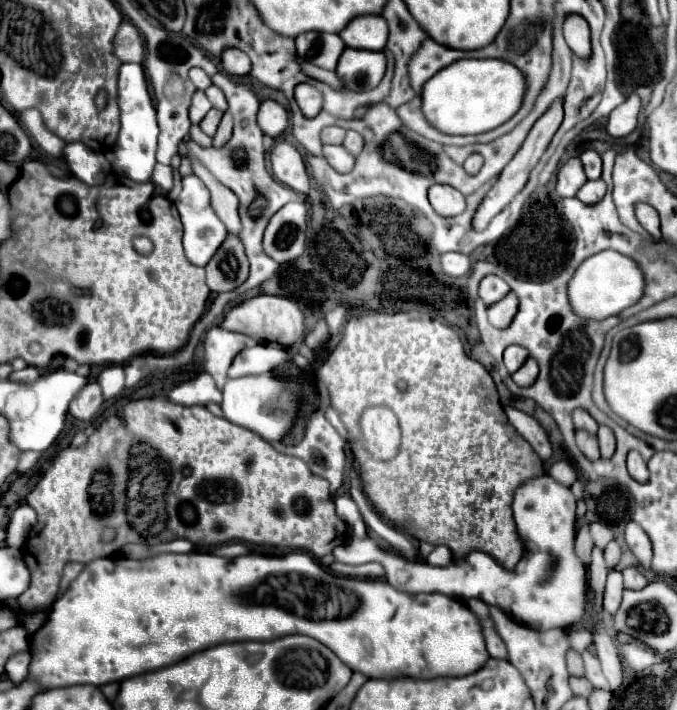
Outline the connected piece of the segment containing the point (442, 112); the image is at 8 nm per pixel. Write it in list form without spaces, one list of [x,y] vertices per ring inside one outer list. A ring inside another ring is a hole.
[[[461,59],[431,77],[421,93],[427,121],[449,135],[487,133],[509,121],[523,103],[525,75],[503,59]]]

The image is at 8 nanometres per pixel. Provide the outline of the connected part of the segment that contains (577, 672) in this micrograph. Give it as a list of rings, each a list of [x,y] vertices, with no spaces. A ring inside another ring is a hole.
[[[575,651],[567,653],[567,665],[569,665],[569,673],[571,675],[585,677],[585,673],[583,673],[583,659],[581,659],[579,653],[575,653]]]

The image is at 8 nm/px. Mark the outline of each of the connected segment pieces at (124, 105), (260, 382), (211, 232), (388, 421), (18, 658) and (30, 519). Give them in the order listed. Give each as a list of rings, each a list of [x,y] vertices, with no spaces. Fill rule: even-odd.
[[[123,63],[119,71],[119,109],[121,109],[121,131],[117,145],[113,147],[115,163],[113,169],[127,175],[133,181],[149,181],[156,164],[157,113],[147,89],[147,79],[143,65],[139,63]]]
[[[265,373],[261,377],[229,379],[223,389],[221,409],[223,409],[223,415],[231,423],[253,431],[267,441],[281,441],[297,417],[299,395],[301,395],[301,391],[299,391],[297,383],[281,381],[273,373]]]
[[[187,175],[182,178],[182,190],[174,203],[180,219],[183,221],[185,255],[189,261],[193,261],[193,265],[205,267],[211,261],[211,257],[217,253],[217,249],[221,247],[225,237],[229,235],[229,231],[225,229],[225,225],[221,223],[221,219],[217,217],[217,213],[211,207],[209,189],[203,185],[203,181],[197,175]]]
[[[369,407],[361,417],[365,449],[377,459],[393,459],[399,451],[399,425],[393,411],[385,407]]]
[[[19,653],[19,655],[13,655],[5,669],[7,669],[7,677],[13,681],[13,683],[21,683],[25,681],[27,677],[27,669],[29,669],[29,661],[31,661],[31,655],[29,653]]]
[[[21,505],[13,511],[9,527],[7,527],[7,545],[9,547],[21,547],[29,535],[29,531],[33,529],[33,525],[37,523],[37,515],[29,505]]]

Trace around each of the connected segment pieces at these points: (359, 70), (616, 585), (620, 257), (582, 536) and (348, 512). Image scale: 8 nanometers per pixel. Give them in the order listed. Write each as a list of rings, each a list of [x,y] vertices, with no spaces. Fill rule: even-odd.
[[[345,49],[341,61],[337,65],[337,75],[343,79],[343,85],[349,91],[361,91],[361,75],[363,75],[363,91],[375,89],[387,69],[387,59],[381,51],[359,51]]]
[[[611,571],[607,577],[607,587],[605,587],[605,599],[603,599],[603,609],[611,615],[617,613],[621,605],[621,593],[623,593],[623,575],[619,571]]]
[[[601,251],[579,265],[569,281],[569,301],[579,317],[607,319],[635,305],[645,293],[645,277],[639,263],[617,251]]]
[[[583,525],[583,527],[577,531],[575,551],[577,551],[577,555],[583,559],[585,565],[589,565],[591,549],[593,549],[593,539],[591,539],[591,533],[589,533],[589,525]]]
[[[341,495],[335,499],[337,505],[337,515],[349,525],[351,535],[355,537],[367,537],[367,527],[363,523],[363,517],[359,513],[357,503],[351,499],[351,495]]]

